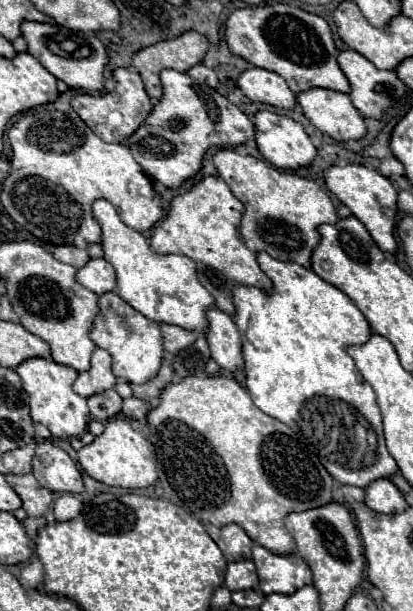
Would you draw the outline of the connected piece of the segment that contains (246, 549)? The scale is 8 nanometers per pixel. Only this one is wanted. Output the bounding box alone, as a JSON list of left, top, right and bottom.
[216,524,252,562]

